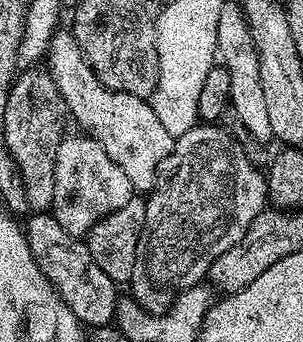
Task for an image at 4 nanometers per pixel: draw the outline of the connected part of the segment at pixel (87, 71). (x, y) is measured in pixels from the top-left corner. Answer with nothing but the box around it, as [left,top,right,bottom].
[46,28,174,191]

